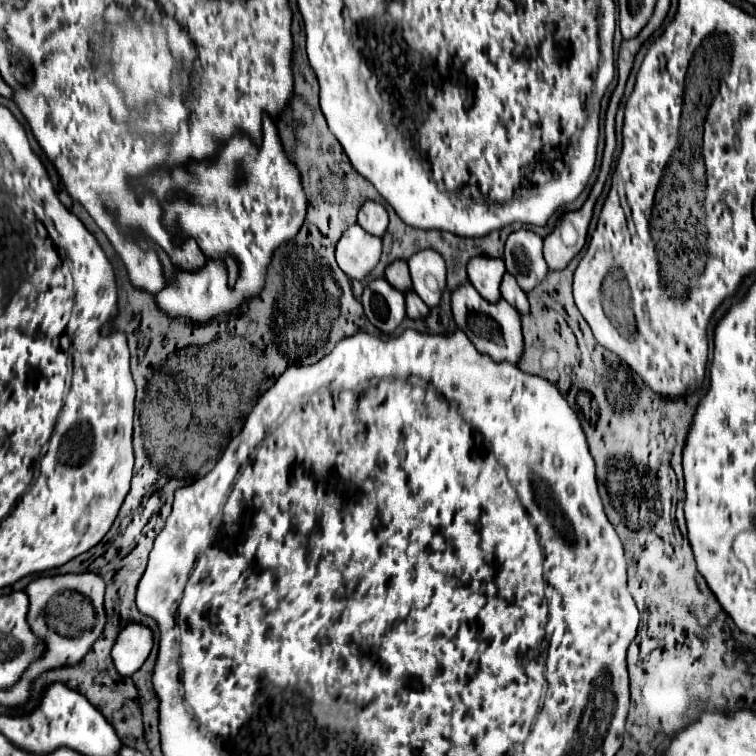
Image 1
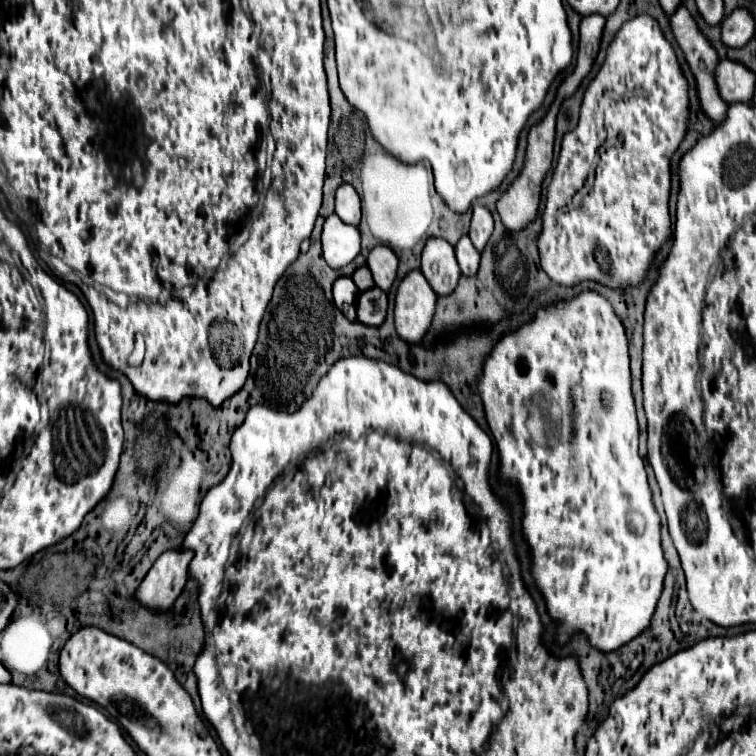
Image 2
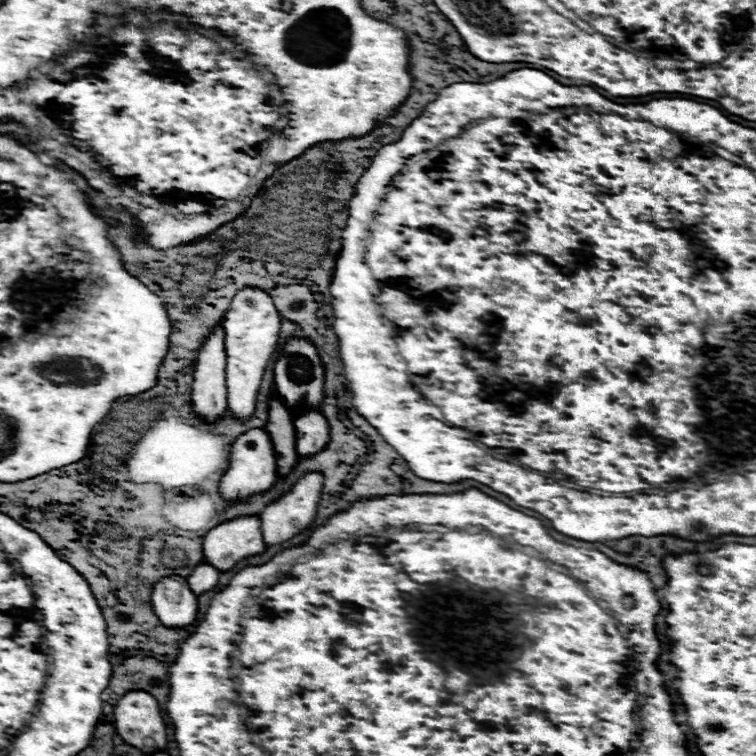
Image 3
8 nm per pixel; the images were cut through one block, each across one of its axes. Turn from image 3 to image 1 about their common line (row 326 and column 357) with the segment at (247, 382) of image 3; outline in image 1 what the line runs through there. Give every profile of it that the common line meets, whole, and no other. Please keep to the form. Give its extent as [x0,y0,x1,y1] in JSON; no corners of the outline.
[336,224,382,280]

